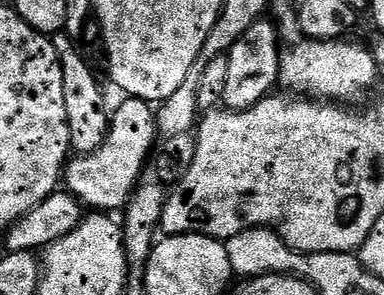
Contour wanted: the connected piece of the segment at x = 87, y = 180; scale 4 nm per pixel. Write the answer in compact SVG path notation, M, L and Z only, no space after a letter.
M126 98L123 101L118 112L116 108L113 113L105 144L94 152L75 155L64 169L65 191L78 197L87 209L102 214L114 214L117 208L118 211L125 209L143 179L150 151L156 148L158 126L155 109L145 100Z

